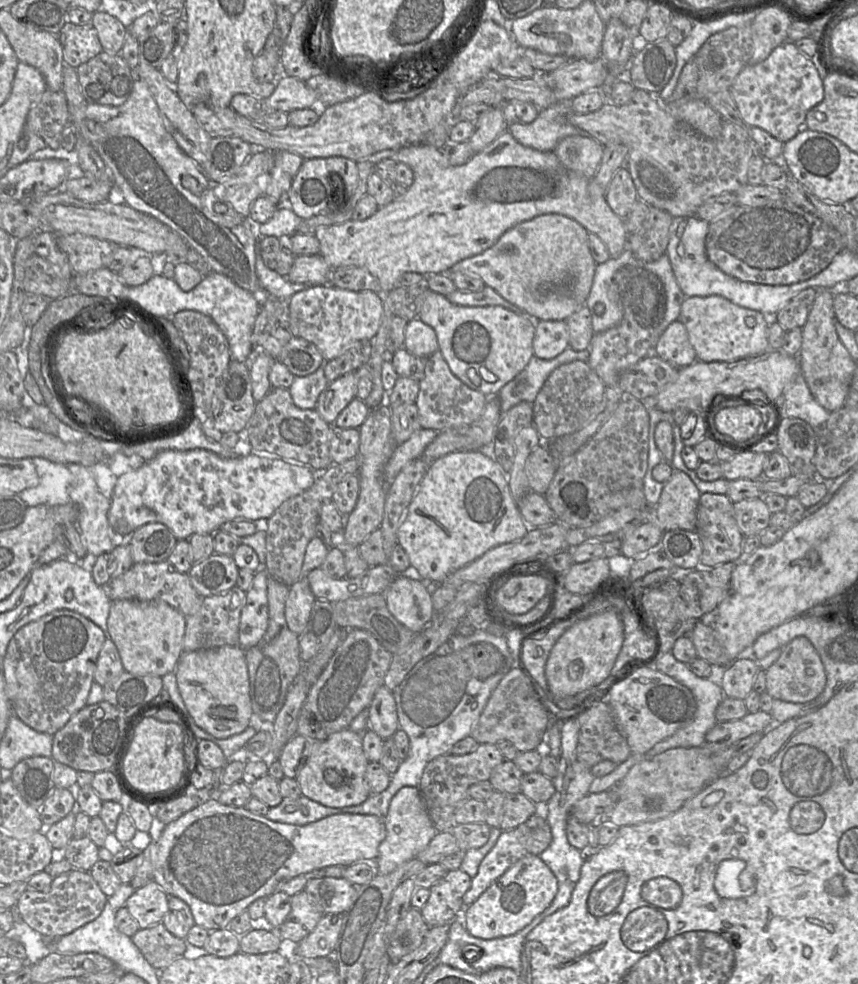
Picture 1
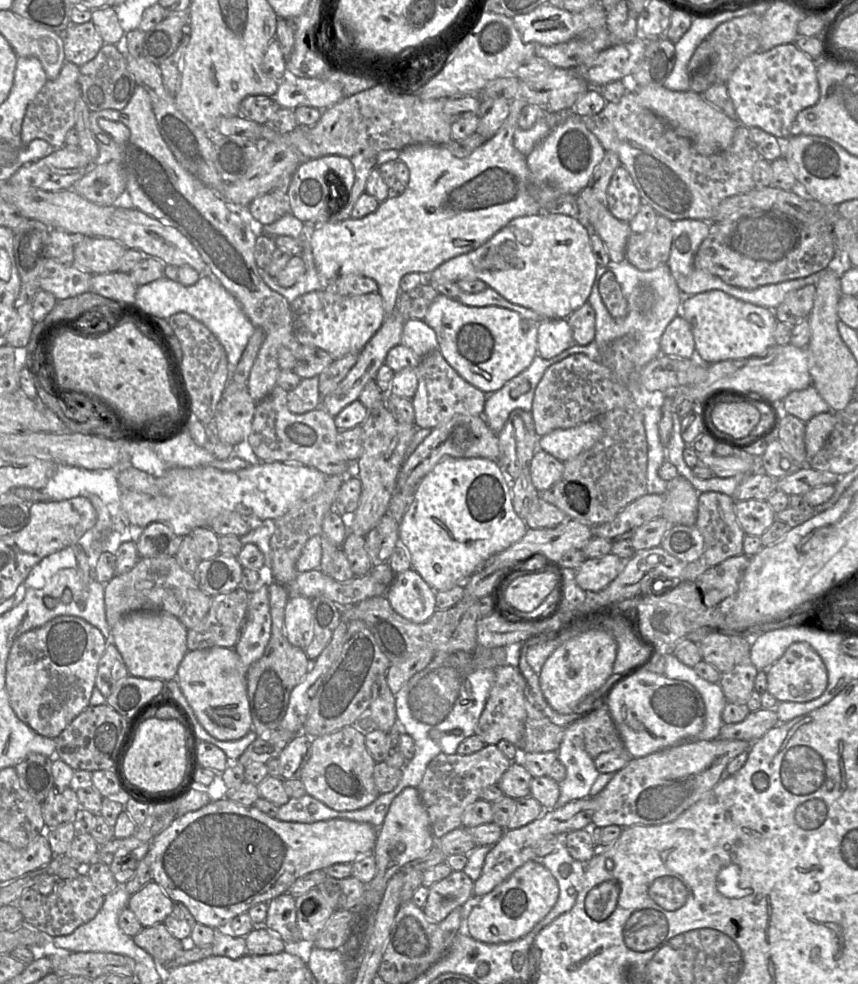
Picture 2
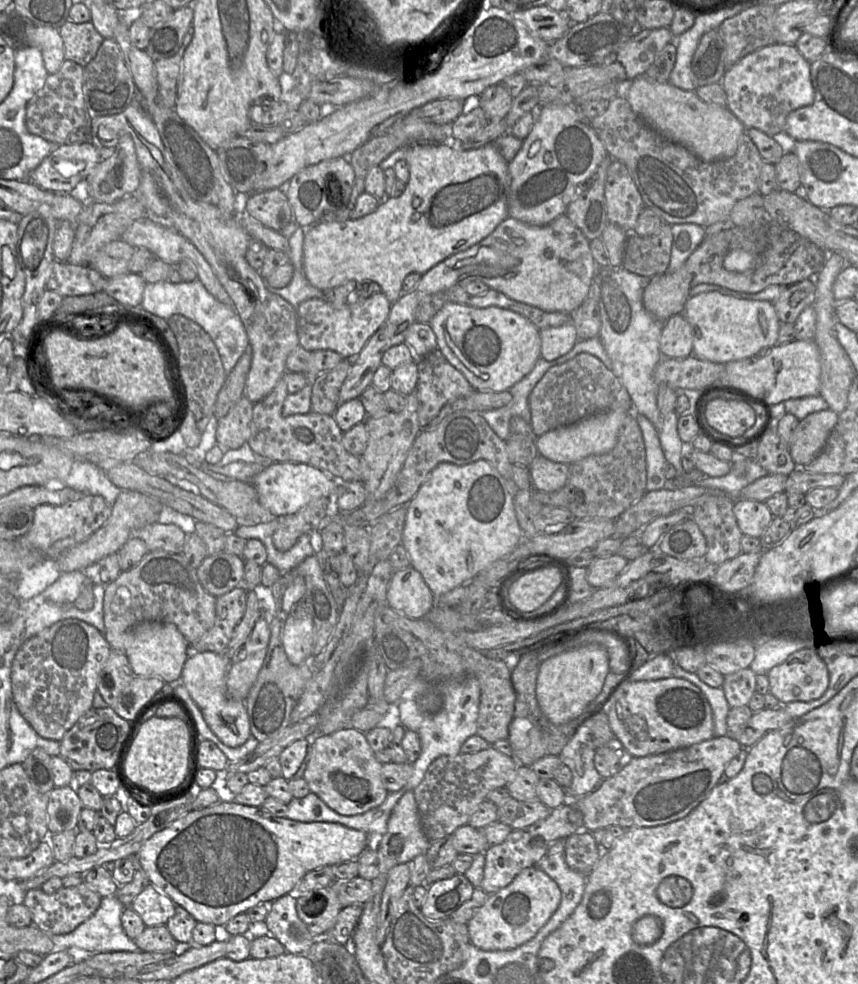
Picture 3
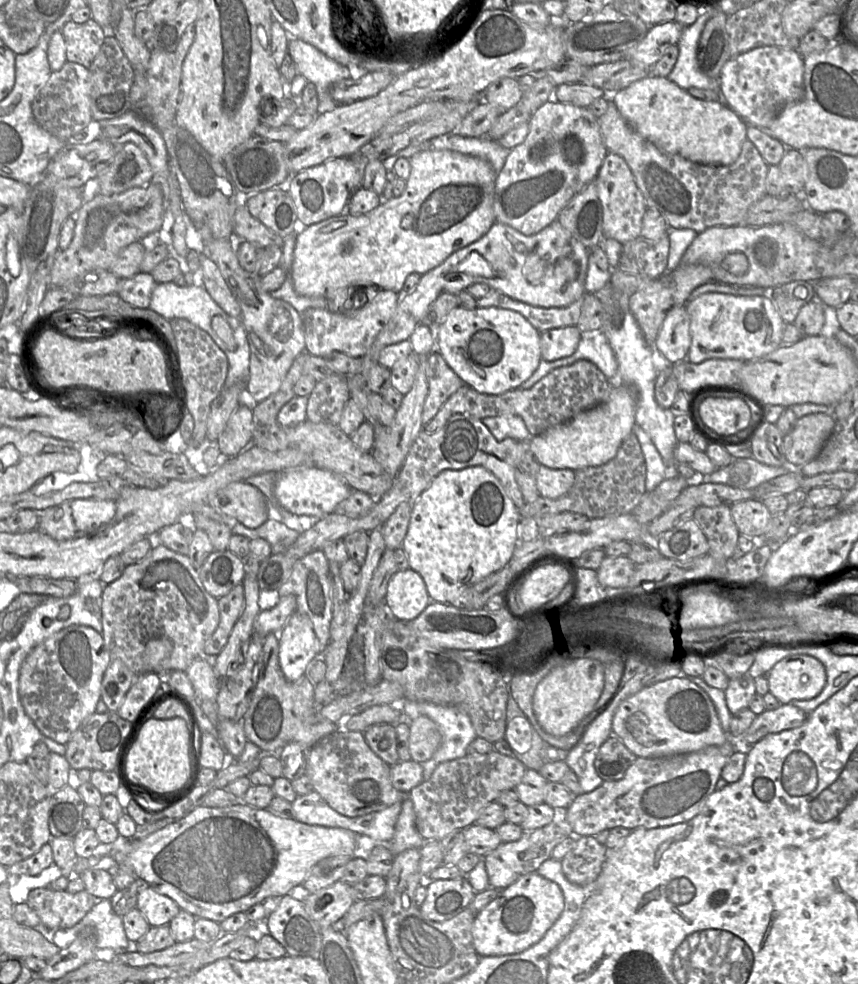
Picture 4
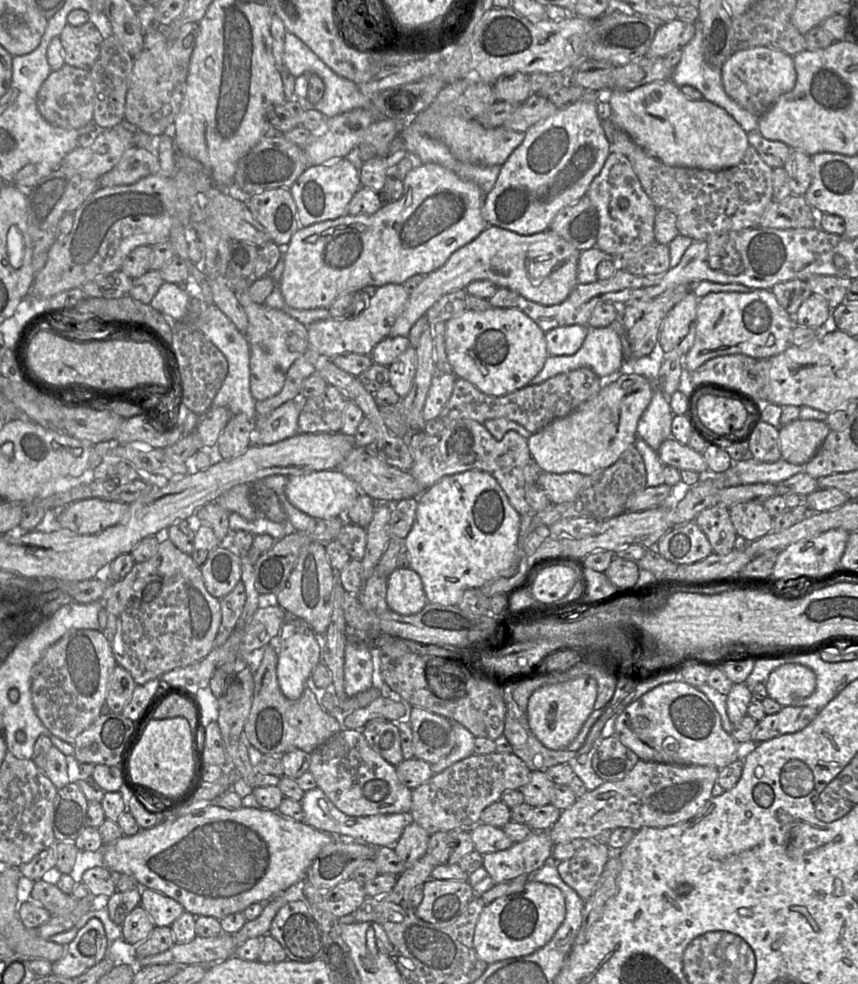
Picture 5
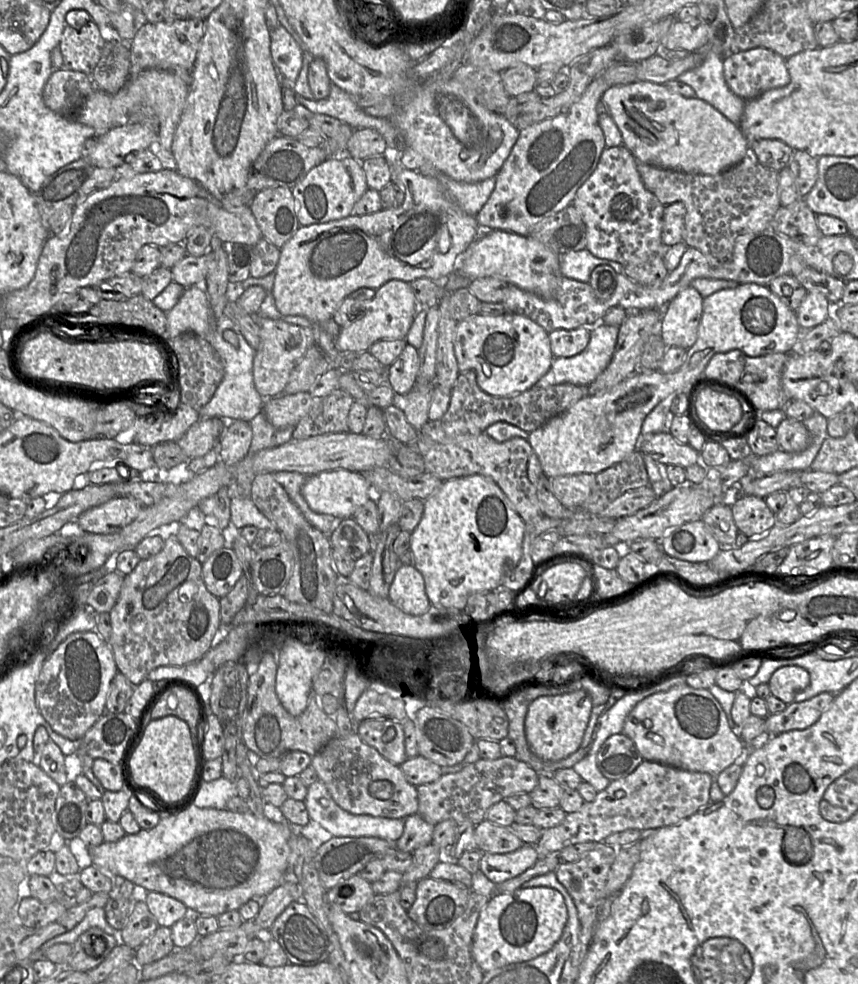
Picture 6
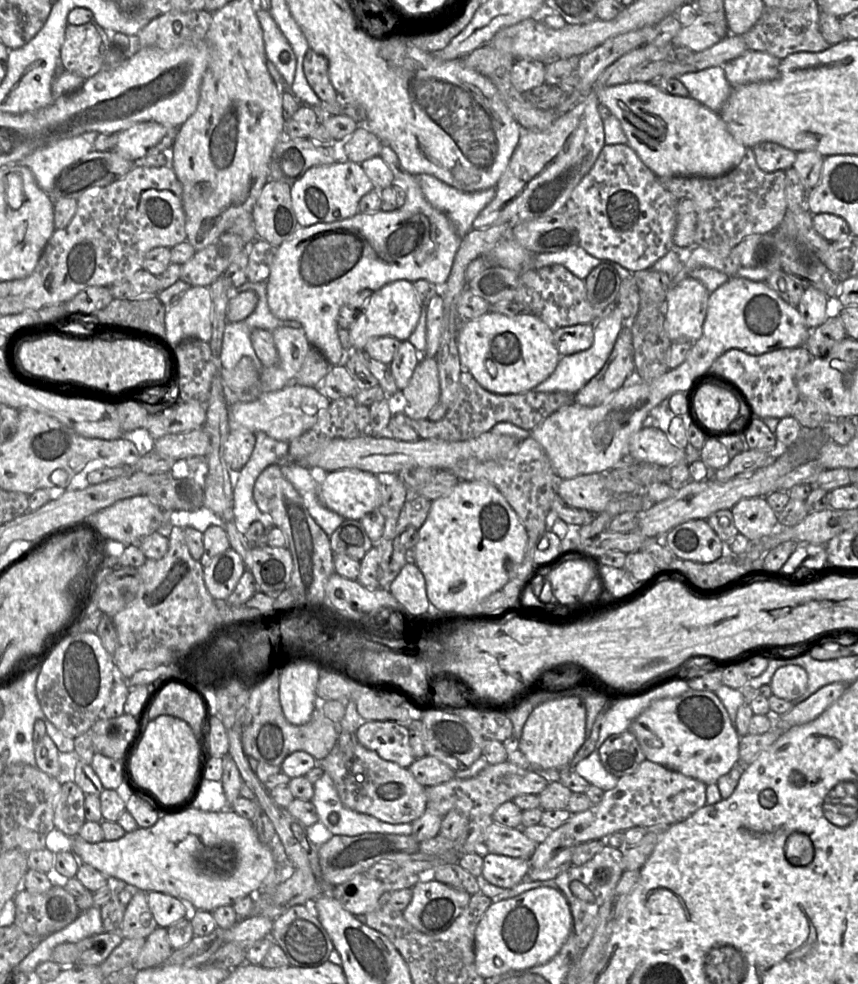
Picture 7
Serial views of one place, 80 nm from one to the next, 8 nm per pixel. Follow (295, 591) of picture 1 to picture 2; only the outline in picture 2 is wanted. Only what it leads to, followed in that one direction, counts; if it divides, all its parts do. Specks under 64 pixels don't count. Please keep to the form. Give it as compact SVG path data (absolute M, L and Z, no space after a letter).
M301 595L289 597L284 616L284 627L288 641L305 650L313 637L311 599Z

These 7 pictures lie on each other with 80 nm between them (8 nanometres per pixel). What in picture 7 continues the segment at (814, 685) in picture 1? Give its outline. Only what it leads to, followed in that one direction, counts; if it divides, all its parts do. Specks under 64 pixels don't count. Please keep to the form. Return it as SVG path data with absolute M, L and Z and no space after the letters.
M800 666L780 667L770 682L773 695L790 702L795 702L806 690L807 672Z

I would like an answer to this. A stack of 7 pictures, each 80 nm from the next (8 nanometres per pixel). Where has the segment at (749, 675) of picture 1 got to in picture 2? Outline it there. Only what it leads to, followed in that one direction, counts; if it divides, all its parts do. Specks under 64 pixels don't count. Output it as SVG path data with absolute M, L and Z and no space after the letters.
M751 663L737 665L731 671L721 673L719 685L728 702L746 704L754 691L758 670Z

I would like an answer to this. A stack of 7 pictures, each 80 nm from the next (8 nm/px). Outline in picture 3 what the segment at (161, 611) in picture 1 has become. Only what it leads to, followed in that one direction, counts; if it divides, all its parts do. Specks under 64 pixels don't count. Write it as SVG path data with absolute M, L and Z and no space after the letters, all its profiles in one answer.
M141 622L125 634L125 655L138 677L159 678L164 683L178 682L190 654L190 644L172 623Z

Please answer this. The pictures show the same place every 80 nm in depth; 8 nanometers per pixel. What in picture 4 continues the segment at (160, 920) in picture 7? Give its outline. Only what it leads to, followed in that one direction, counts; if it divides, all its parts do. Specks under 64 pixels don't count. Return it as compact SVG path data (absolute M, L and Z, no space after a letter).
M151 886L139 893L136 908L143 914L150 926L169 924L181 910L173 899L157 892Z

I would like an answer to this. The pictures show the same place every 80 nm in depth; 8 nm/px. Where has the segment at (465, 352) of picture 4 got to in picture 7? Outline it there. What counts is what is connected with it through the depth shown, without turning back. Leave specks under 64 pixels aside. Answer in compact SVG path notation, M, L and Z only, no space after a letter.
M486 313L463 322L457 333L462 367L486 390L506 395L533 390L556 369L561 355L554 343L554 331L531 313L507 316Z

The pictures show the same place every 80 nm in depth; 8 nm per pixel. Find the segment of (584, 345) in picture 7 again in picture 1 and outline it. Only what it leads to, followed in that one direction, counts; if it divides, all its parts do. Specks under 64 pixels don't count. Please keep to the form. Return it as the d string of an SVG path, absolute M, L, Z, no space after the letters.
M535 321L534 355L551 360L569 347L569 330L566 321Z

